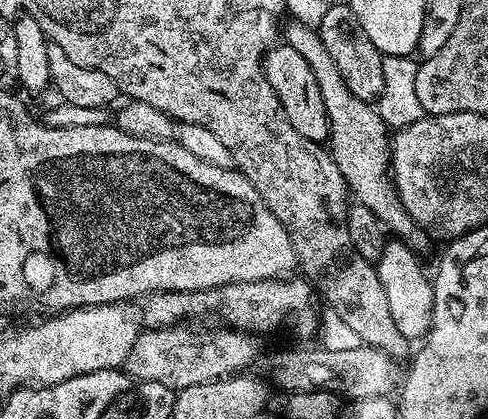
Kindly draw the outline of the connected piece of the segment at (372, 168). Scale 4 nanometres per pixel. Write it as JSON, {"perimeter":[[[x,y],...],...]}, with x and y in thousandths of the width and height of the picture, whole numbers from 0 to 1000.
{"perimeter":[[[596,45],[578,62],[576,88],[586,107],[609,122],[609,131],[617,131],[617,141],[625,141],[625,150],[633,150],[641,189],[650,189],[674,294],[674,363],[691,389],[691,408],[699,408],[711,432],[717,468],[734,487],[756,494],[756,504],[764,504],[764,513],[773,513],[799,554],[801,547],[809,554],[803,558],[816,573],[852,599],[867,599],[879,566],[830,504],[801,430],[801,327],[795,298],[783,289],[770,253],[748,236],[732,236],[732,227],[715,217],[707,189],[699,189],[699,169],[691,169],[691,150],[682,150],[666,103],[658,103],[652,67]]]}

